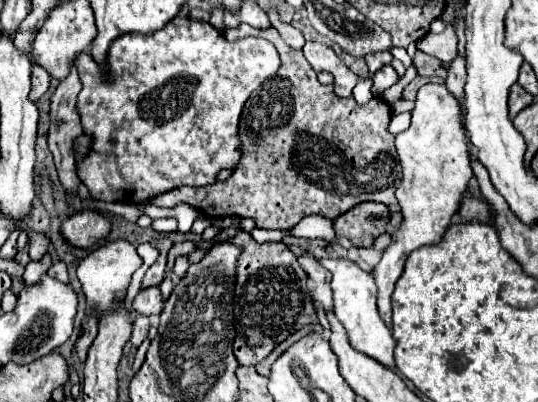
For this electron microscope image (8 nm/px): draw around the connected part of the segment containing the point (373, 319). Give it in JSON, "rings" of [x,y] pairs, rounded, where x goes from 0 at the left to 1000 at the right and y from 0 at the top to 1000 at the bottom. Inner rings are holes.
{"rings":[[[595,647],[602,667],[617,677],[617,721],[621,721],[621,781],[632,796],[632,806],[643,816],[647,846],[658,871],[695,891],[710,910],[736,920],[732,905],[732,866],[736,846],[725,826],[725,816],[710,801],[703,766],[699,766],[699,706],[691,682],[677,677],[651,647]]]}

